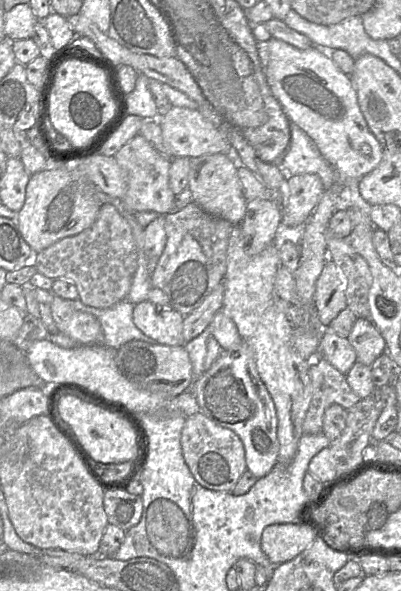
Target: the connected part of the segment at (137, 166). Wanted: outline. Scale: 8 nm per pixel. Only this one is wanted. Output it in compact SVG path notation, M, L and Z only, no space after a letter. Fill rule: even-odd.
M140 134L122 146L114 157L128 175L128 188L122 201L131 212L154 211L167 215L179 211L175 209L176 195L169 187L169 169L173 158L161 155Z

